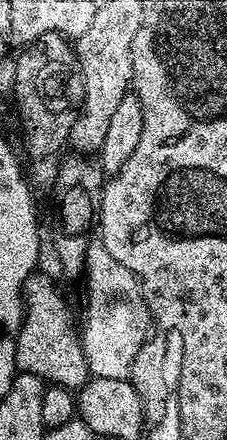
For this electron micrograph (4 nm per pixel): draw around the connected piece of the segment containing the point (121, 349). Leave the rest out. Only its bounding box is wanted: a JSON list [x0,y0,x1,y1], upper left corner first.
[80,241,144,379]

